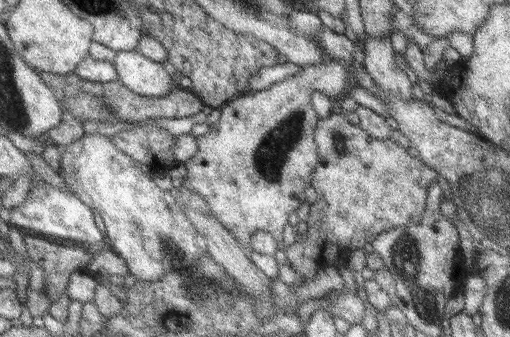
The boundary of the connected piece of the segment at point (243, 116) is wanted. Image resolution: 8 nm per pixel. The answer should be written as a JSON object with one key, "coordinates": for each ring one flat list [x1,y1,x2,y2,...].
{"coordinates":[[325,60,324,63,319,65,303,65,299,67,299,75,291,75,283,81,279,81,278,84,271,86,269,89,260,92,251,92,238,96,233,100,226,103,225,106,220,109,220,119,210,126,208,132,197,137,198,150,196,154,184,164,180,165,183,171,183,178,180,179,182,185,190,190,199,194,207,203,207,207,211,210,211,214,233,235,237,238,241,245,253,250,251,247,251,237,258,231,265,231,272,237,277,239,277,242,283,242,283,231,285,231,285,225,289,224,289,215,297,211,297,209,303,209,303,205,307,205,307,189,311,189,311,172,317,164,316,145,313,139,313,132,319,117,315,113,315,109,311,107,311,93,313,91,319,91,328,98,342,96,349,87,352,85,351,72,347,70,345,63,337,60]]}

